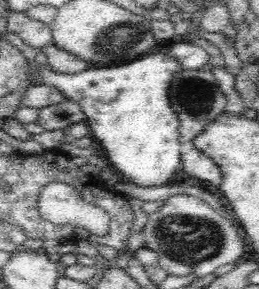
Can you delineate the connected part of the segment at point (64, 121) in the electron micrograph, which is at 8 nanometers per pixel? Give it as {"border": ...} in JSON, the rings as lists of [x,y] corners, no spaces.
{"border":[[[64,101],[58,104],[46,106],[39,109],[38,118],[35,122],[46,128],[46,130],[62,130],[67,132],[69,126],[84,122],[80,105],[72,101]]]}

